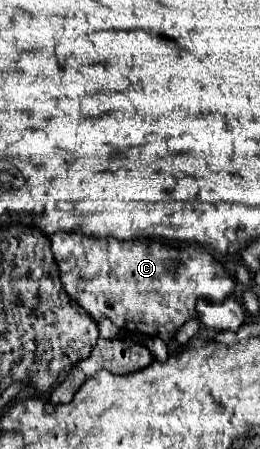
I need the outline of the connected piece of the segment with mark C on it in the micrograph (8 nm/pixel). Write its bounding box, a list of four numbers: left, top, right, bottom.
[51,233,235,341]

